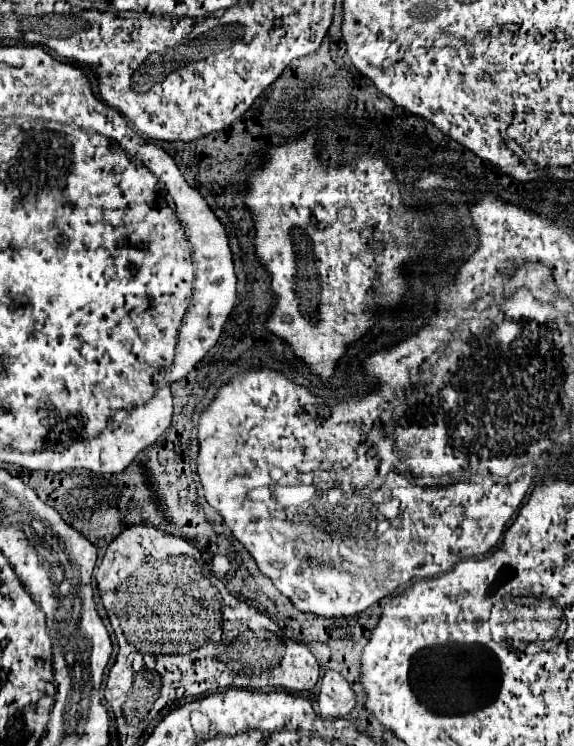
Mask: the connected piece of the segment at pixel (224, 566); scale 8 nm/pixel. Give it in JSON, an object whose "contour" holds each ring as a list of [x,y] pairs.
{"contour":[[[215,556],[215,558],[211,560],[209,568],[211,568],[211,572],[213,572],[217,578],[223,578],[223,576],[227,574],[227,570],[229,570],[229,560],[227,560],[227,556]]]}

